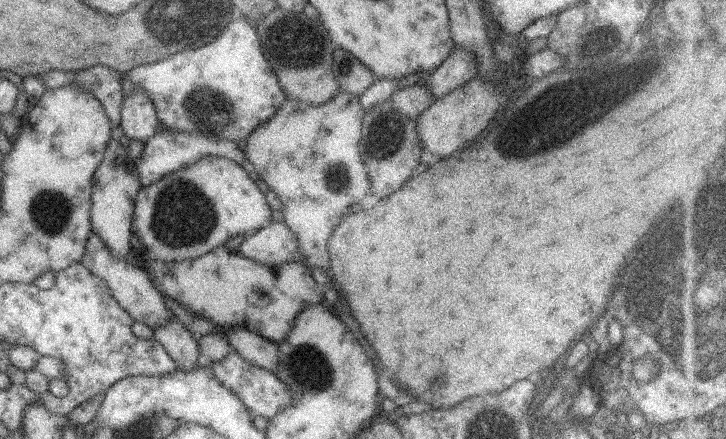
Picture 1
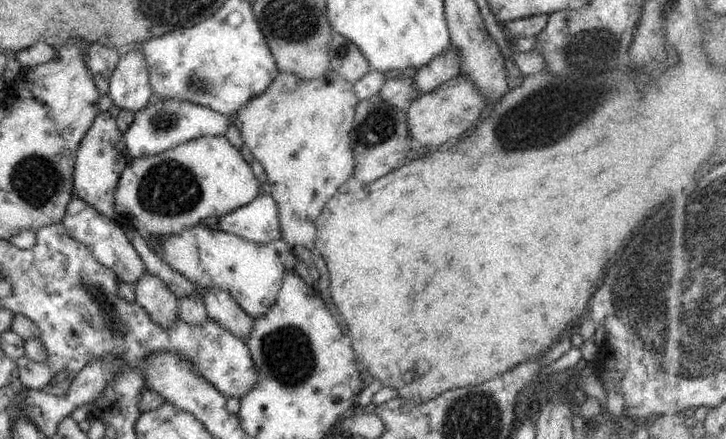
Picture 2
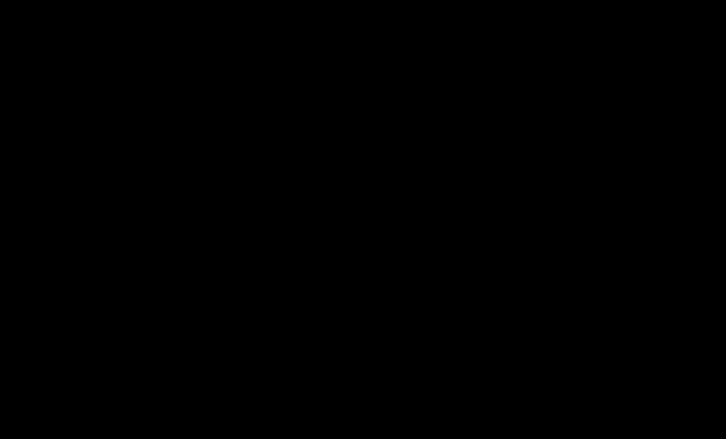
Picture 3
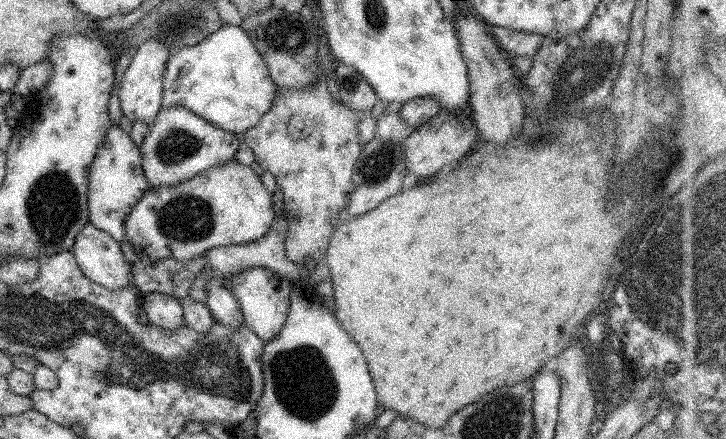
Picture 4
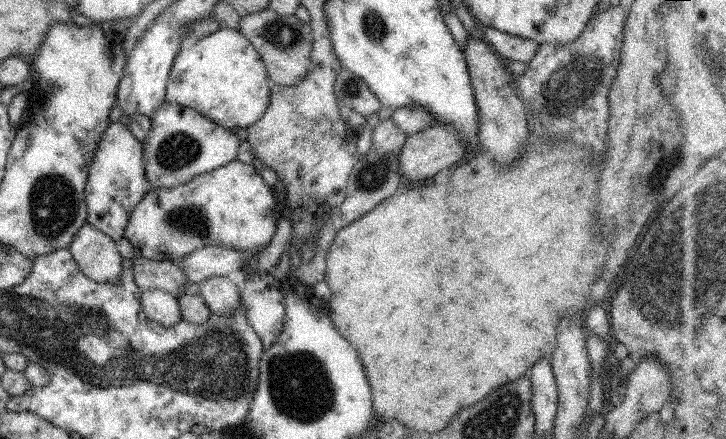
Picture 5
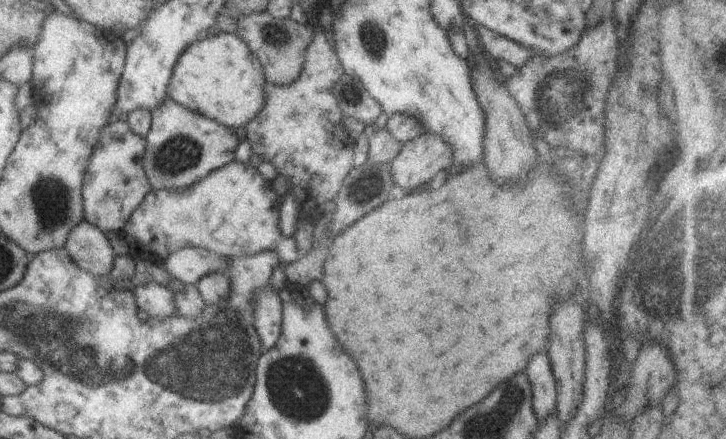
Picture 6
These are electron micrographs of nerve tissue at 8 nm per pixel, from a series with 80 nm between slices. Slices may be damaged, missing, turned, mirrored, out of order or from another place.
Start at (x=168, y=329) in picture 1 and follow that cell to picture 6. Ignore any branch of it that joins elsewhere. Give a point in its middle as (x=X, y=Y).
(x=155, y=300)

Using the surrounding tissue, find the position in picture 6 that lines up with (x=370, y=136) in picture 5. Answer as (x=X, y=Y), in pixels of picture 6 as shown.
(x=370, y=136)

